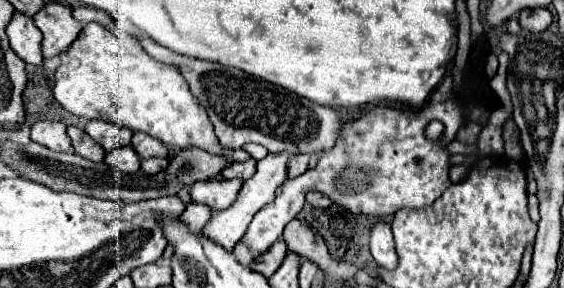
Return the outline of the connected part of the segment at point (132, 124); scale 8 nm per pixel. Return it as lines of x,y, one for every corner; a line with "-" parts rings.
98,22
86,24
76,42
60,54
54,98
80,118
106,120
132,132
144,132
172,150
196,146
202,150
208,148
210,154
232,162
250,158
242,150
226,150
220,146
208,114
200,108
188,82
174,66
150,58
136,36
128,34
128,38
116,38

